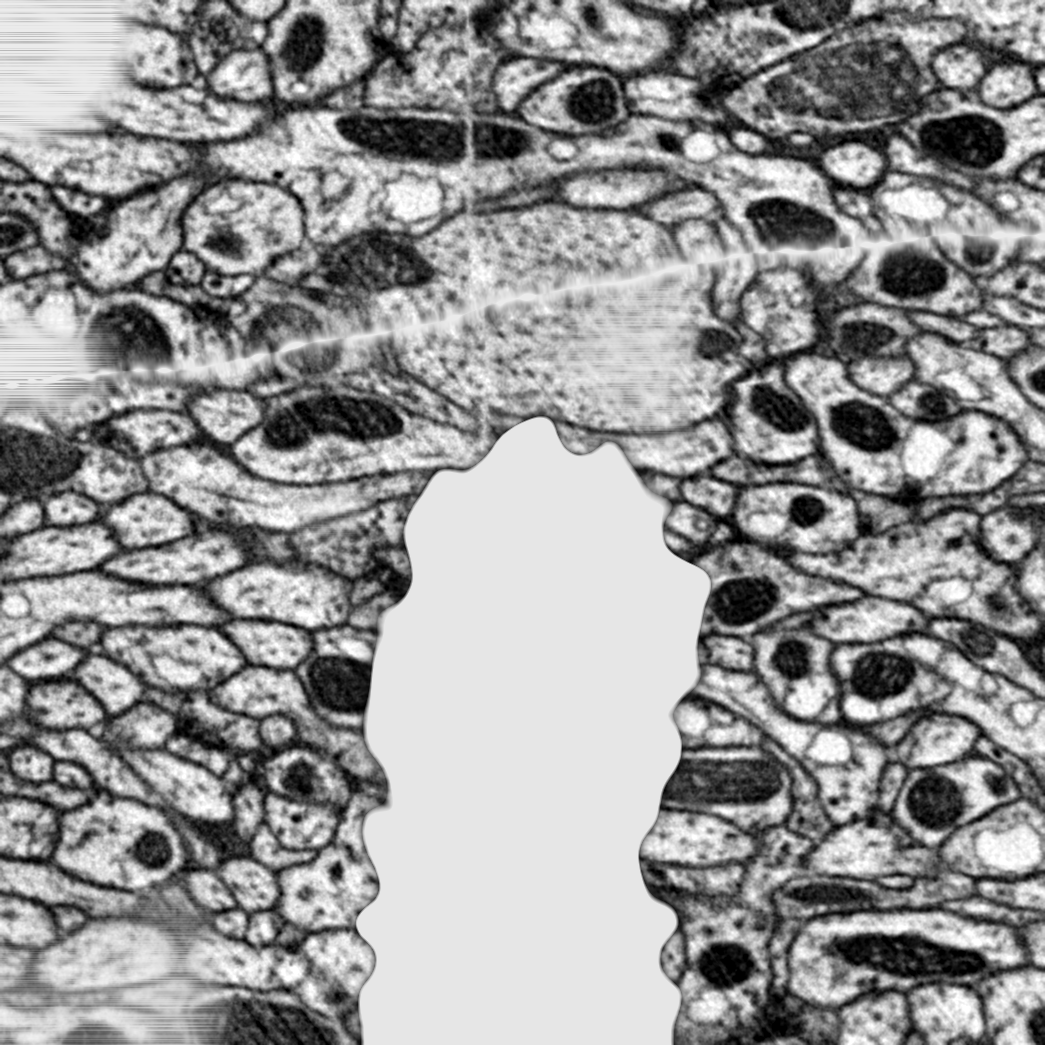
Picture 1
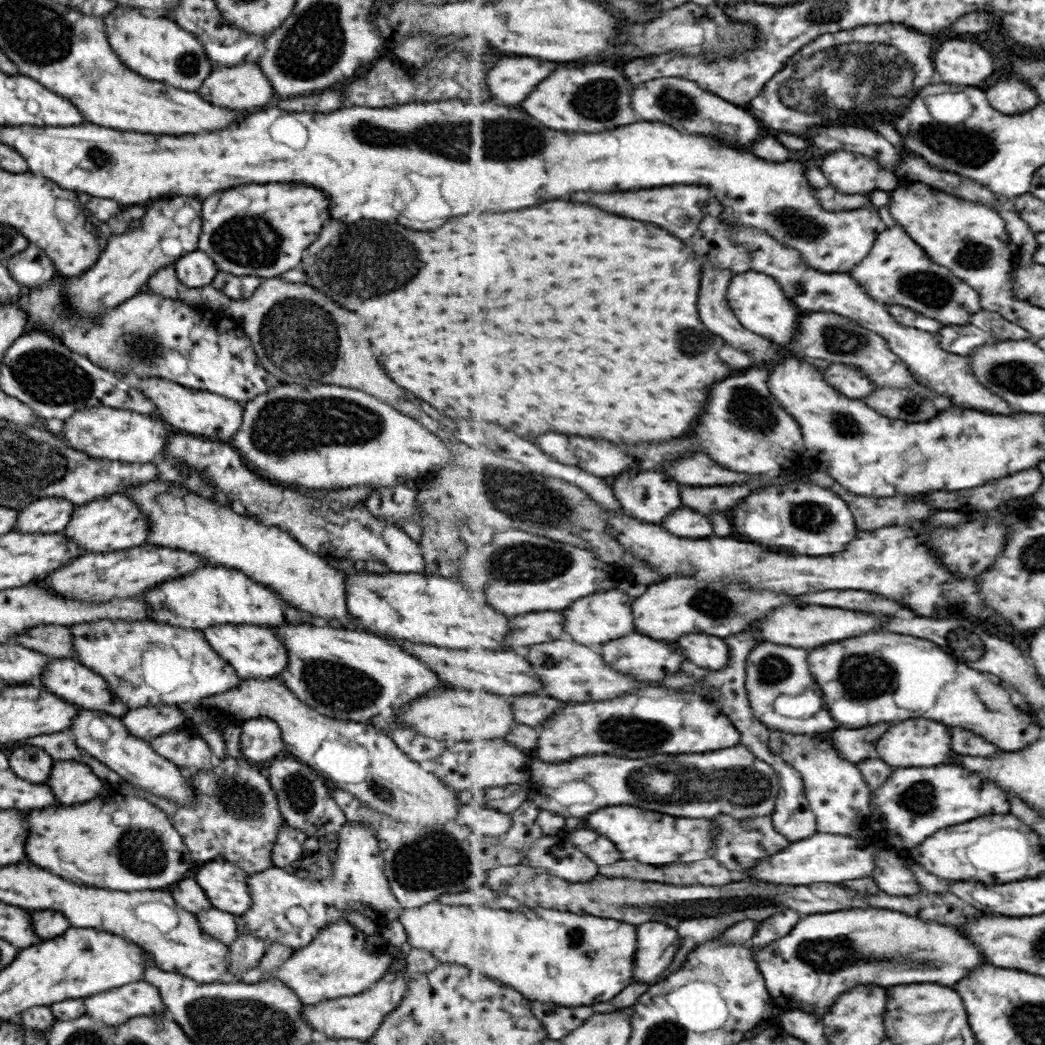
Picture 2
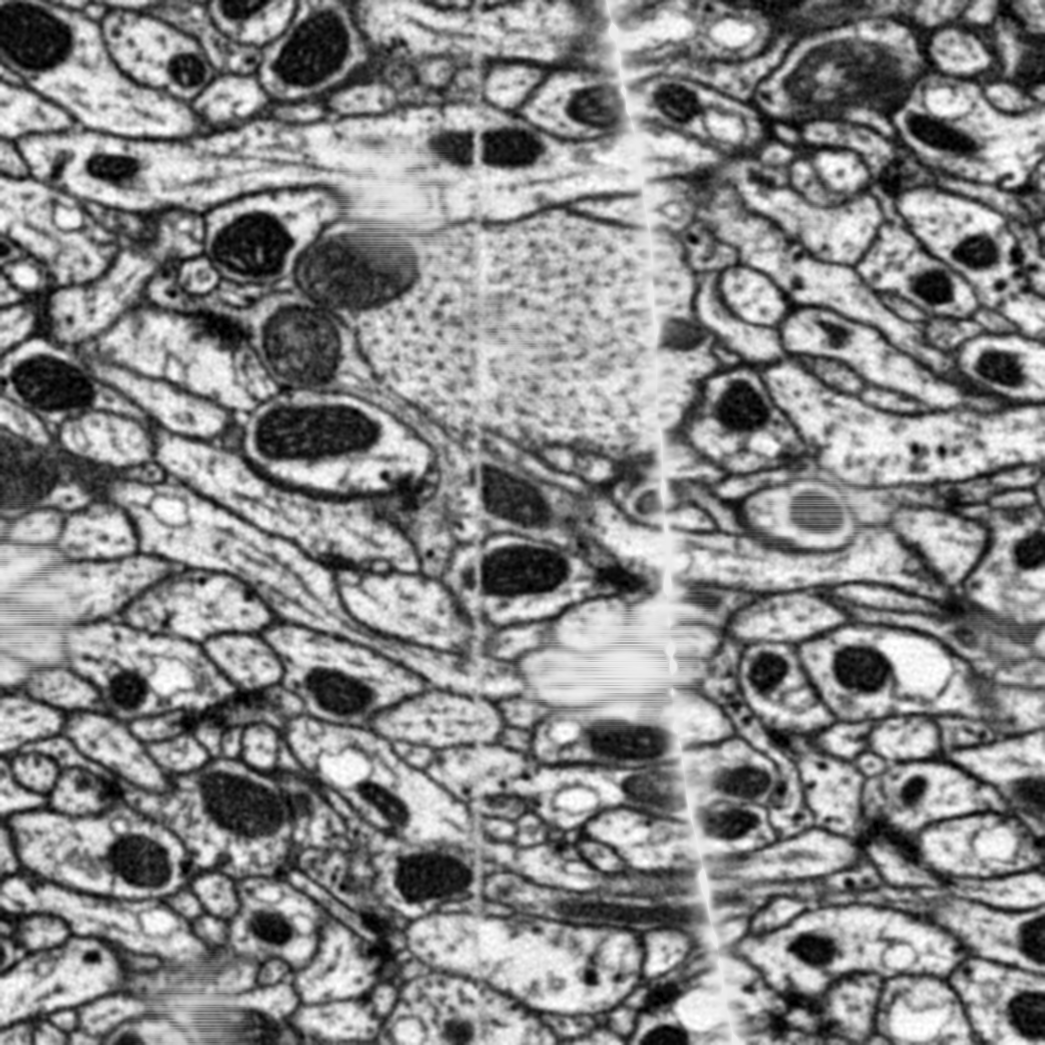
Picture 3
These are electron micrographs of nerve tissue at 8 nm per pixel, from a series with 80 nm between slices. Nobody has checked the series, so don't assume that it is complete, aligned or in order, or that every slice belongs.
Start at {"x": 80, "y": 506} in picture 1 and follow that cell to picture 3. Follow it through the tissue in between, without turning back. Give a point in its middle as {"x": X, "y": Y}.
{"x": 41, "y": 527}

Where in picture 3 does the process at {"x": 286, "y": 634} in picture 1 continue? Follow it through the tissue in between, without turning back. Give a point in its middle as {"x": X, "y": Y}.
{"x": 245, "y": 660}

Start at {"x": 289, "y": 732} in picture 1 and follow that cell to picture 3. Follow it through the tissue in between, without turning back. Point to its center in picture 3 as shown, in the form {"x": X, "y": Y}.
{"x": 259, "y": 746}

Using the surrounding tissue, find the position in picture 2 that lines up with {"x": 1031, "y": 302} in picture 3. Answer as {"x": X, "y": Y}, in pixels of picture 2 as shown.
{"x": 1032, "y": 309}

